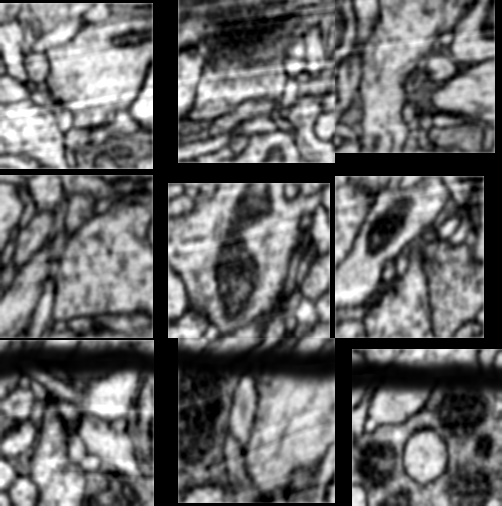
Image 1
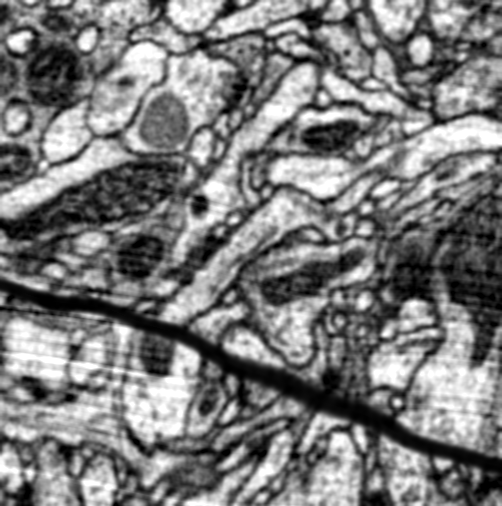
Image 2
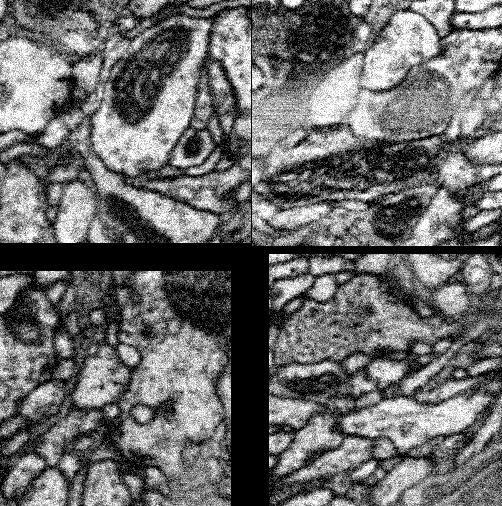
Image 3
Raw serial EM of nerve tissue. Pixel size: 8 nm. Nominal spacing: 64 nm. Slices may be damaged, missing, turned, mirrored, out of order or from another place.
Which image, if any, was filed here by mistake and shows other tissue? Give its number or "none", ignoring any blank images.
none

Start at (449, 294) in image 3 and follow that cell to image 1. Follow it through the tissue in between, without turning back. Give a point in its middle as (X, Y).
(438, 68)

